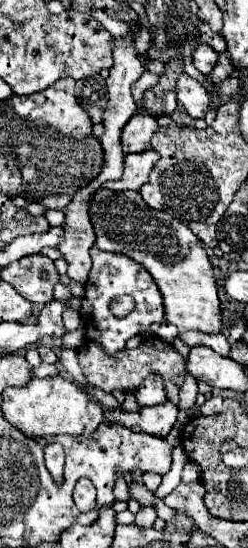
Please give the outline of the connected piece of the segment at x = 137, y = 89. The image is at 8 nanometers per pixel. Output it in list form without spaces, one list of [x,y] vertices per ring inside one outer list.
[[[144,71],[144,73],[140,75],[140,79],[132,85],[132,95],[134,95],[134,99],[136,99],[136,105],[140,107],[140,109],[138,109],[140,113],[146,113],[146,115],[148,115],[148,111],[142,109],[142,97],[144,97],[144,91],[148,91],[150,87],[154,87],[156,83],[158,83],[158,75],[154,75],[154,73],[150,73],[150,71]]]

